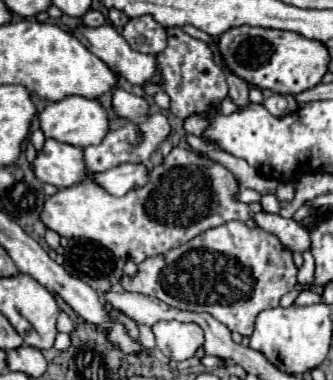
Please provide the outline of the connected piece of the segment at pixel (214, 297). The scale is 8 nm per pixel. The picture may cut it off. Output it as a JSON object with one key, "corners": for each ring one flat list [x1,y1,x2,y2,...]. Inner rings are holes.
{"corners":[[228,221,216,229,208,229,194,237,192,241,170,249,164,255,148,257,138,265,138,273,134,277,124,275,120,285,124,291,140,293,148,297,156,297,170,307,186,309,186,311,204,311,214,319,224,323,230,331,238,331,240,335,250,337,254,329,254,319,262,309,278,307,282,293,286,295,296,285,296,265,292,263,292,251,286,249,280,239,260,227,248,227,242,221]]}

